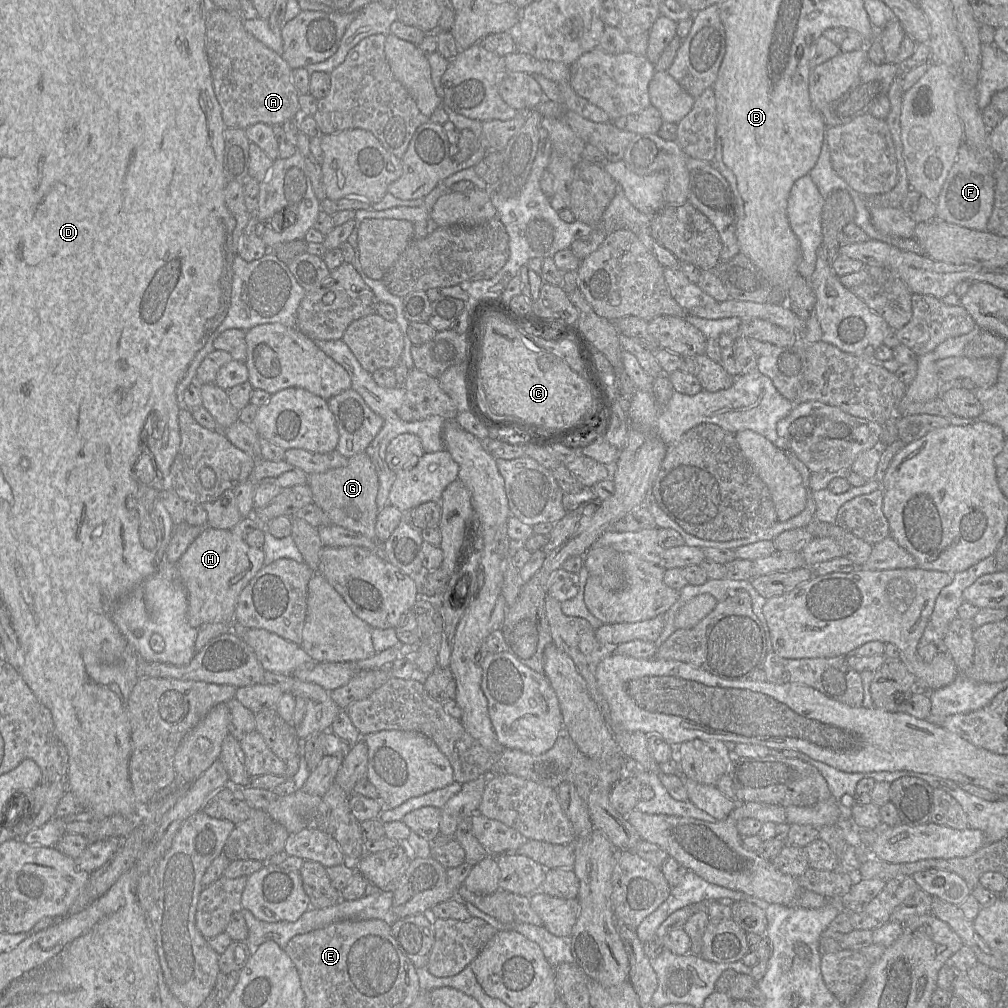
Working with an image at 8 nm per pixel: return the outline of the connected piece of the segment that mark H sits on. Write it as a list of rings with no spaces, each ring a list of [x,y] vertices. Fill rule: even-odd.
[[[204,526],[204,530],[175,563],[187,591],[188,623],[194,628],[199,628],[206,623],[233,623],[239,594],[264,566],[264,559],[265,555],[262,548],[249,546],[243,538],[234,535],[229,529],[215,529]]]

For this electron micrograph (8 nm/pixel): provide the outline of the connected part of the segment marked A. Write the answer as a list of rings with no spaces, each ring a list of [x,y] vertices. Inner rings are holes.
[[[214,9],[207,14],[206,53],[226,127],[246,129],[256,123],[273,126],[300,117],[300,93],[293,82],[293,69],[281,55],[245,29],[240,14],[224,9]]]

